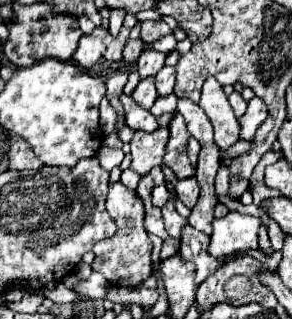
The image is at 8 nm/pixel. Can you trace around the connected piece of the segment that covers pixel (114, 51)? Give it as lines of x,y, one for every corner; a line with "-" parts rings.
123,27
117,37
109,37
107,39
107,49
103,53
103,57
107,61
121,61
121,51
123,51
123,45
127,41
127,35
129,35
129,29

